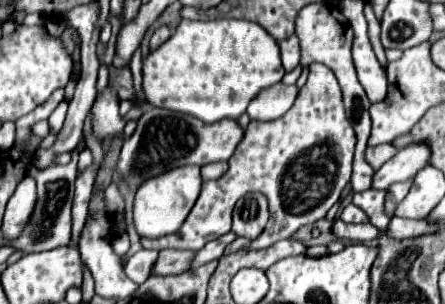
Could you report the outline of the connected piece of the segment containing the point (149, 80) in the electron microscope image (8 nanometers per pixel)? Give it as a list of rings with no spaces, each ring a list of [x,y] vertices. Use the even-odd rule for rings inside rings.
[[[182,20],[174,34],[156,50],[148,54],[142,66],[142,90],[148,100],[148,104],[192,114],[194,118],[200,118],[202,122],[218,122],[224,118],[238,120],[244,112],[250,100],[254,100],[260,90],[270,88],[278,84],[284,76],[284,68],[280,62],[280,50],[276,40],[262,30],[256,22],[248,20],[210,20],[210,22],[194,22],[194,20]]]

